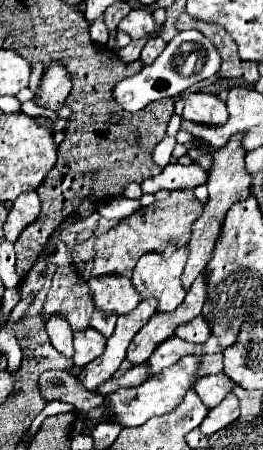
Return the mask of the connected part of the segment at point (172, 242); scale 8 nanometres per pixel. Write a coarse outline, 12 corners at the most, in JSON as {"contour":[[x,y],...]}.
{"contour":[[170,190],[94,238],[92,274],[132,278],[190,240],[202,202]]}

